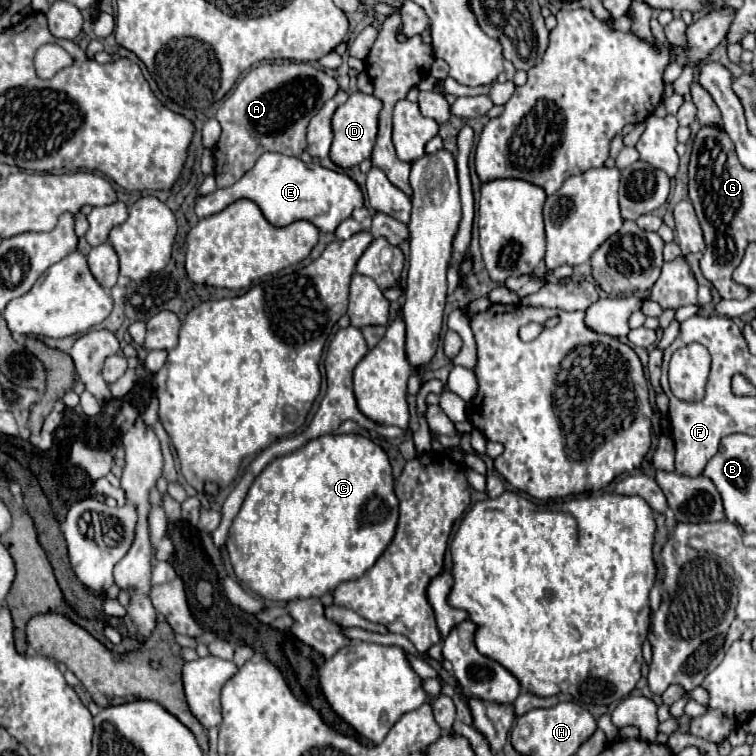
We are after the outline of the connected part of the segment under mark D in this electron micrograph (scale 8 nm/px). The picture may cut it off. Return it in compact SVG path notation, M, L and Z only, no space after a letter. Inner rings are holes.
M351 93L349 99L337 107L333 115L333 145L331 145L331 161L343 169L355 167L361 161L371 157L371 149L377 137L377 117L381 111L381 101L373 95L365 93Z

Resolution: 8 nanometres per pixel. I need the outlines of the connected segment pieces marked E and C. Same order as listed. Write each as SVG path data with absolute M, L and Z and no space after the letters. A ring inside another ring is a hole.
M263 153L257 159L255 167L247 171L235 185L199 197L195 203L195 213L199 219L211 217L237 199L255 201L265 219L275 227L285 227L299 219L305 219L323 233L333 233L341 221L351 217L353 209L363 207L359 185L345 173L325 169L317 163L303 163L299 157L287 157L281 153Z
M323 435L319 439L309 441L307 445L303 445L301 449L283 455L279 459L273 459L261 473L259 477L253 481L251 489L247 491L247 497L229 529L229 539L227 539L227 555L229 561L233 565L233 571L237 575L237 579L241 581L241 585L249 587L253 593L257 593L259 597L267 599L267 601L277 601L277 603L287 603L293 599L307 599L307 597L315 597L319 599L321 595L325 595L327 591L333 591L339 583L343 581L353 581L359 579L367 569L373 567L373 563L377 561L377 557L385 551L385 547L389 545L389 541L393 539L393 525L395 525L395 515L397 515L399 503L393 491L393 475L391 475L391 465L387 459L387 453L377 447L371 439L361 437L361 435Z

